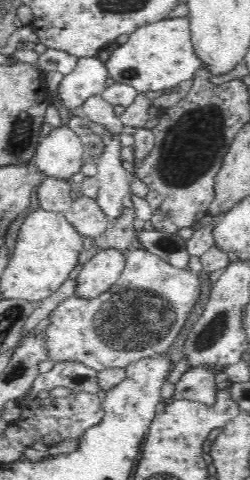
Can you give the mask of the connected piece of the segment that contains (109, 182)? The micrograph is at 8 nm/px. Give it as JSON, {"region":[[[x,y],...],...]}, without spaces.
{"region":[[[107,132],[100,135],[103,152],[96,158],[99,190],[94,201],[109,221],[121,216],[123,200],[127,198],[129,190],[120,136],[119,133],[113,138]]]}

